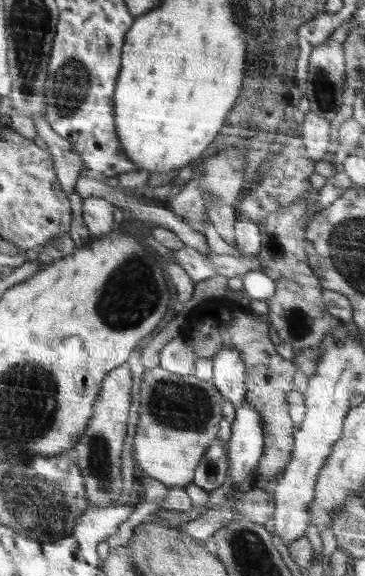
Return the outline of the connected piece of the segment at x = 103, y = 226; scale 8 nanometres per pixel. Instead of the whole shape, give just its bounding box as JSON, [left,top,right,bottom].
[82,196,116,237]

